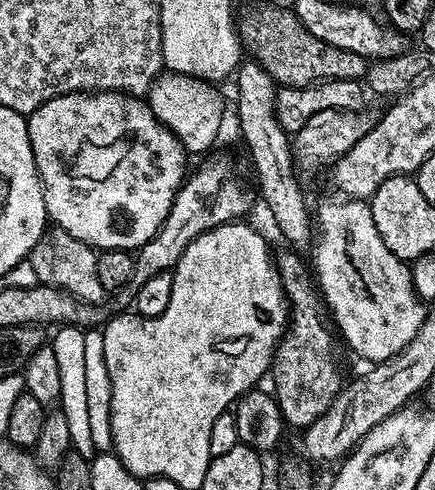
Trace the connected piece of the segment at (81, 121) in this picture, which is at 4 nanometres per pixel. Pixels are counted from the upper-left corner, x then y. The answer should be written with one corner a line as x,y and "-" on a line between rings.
71,92
68,96
59,96
45,102
37,110
27,116
27,129
29,142
33,146
33,158
39,171
39,181
43,184
43,197
50,223
56,228
73,234
90,248
106,250
108,248
122,248
124,250
138,250
144,248
161,230
165,218
170,214
175,205
175,195
183,186
183,181
188,175
187,160
189,153
183,148
178,138
160,122
149,103
122,92

